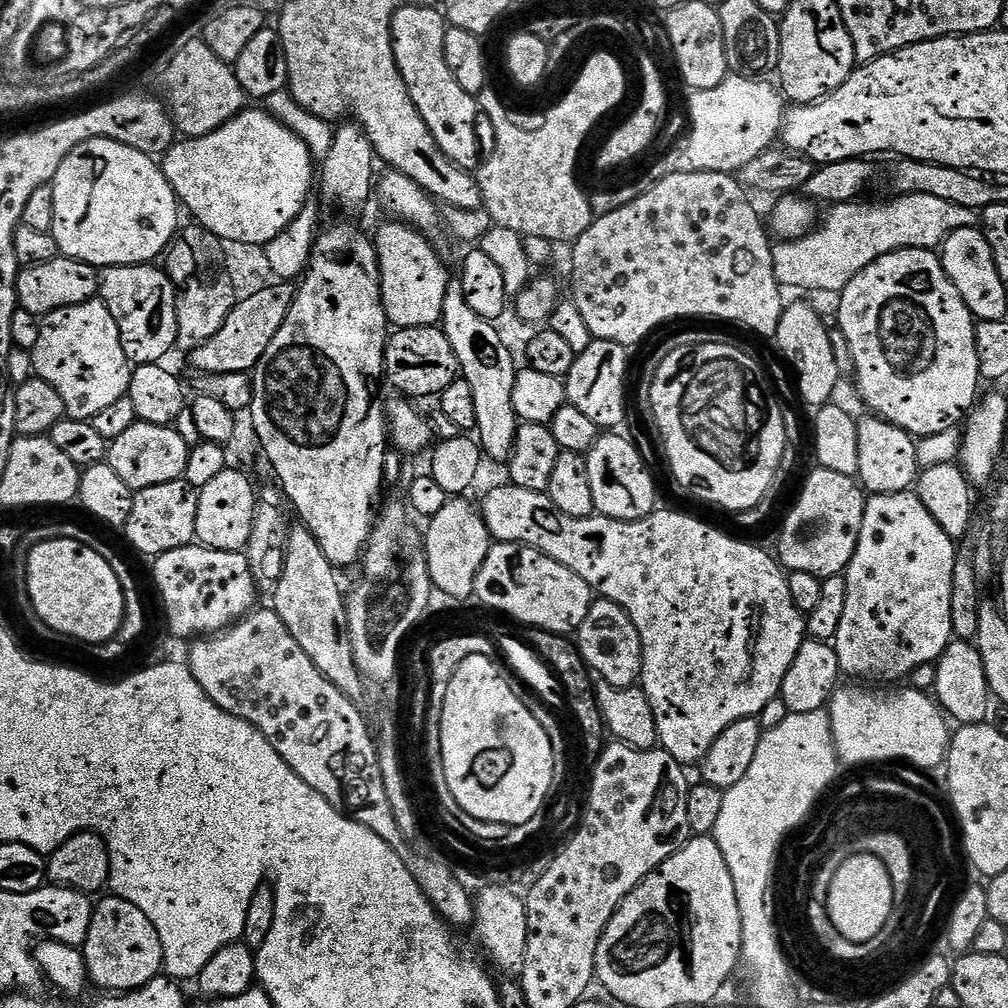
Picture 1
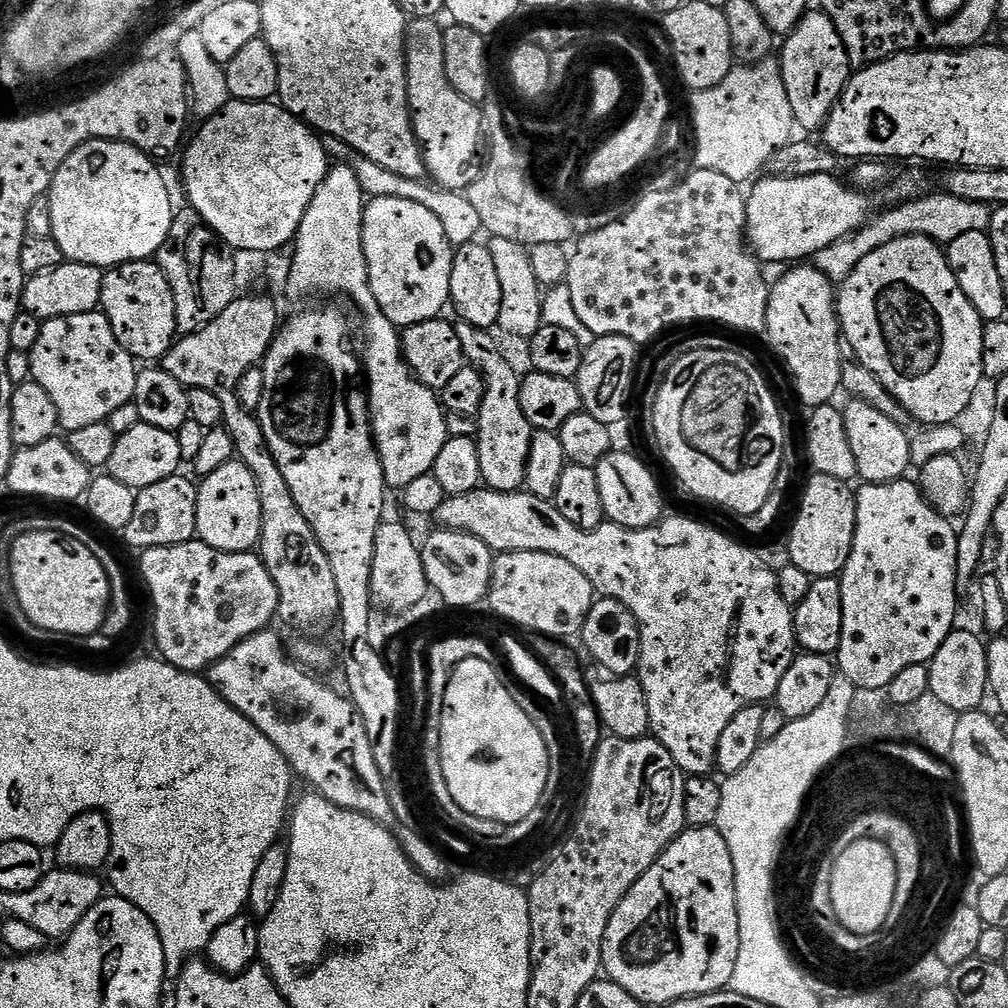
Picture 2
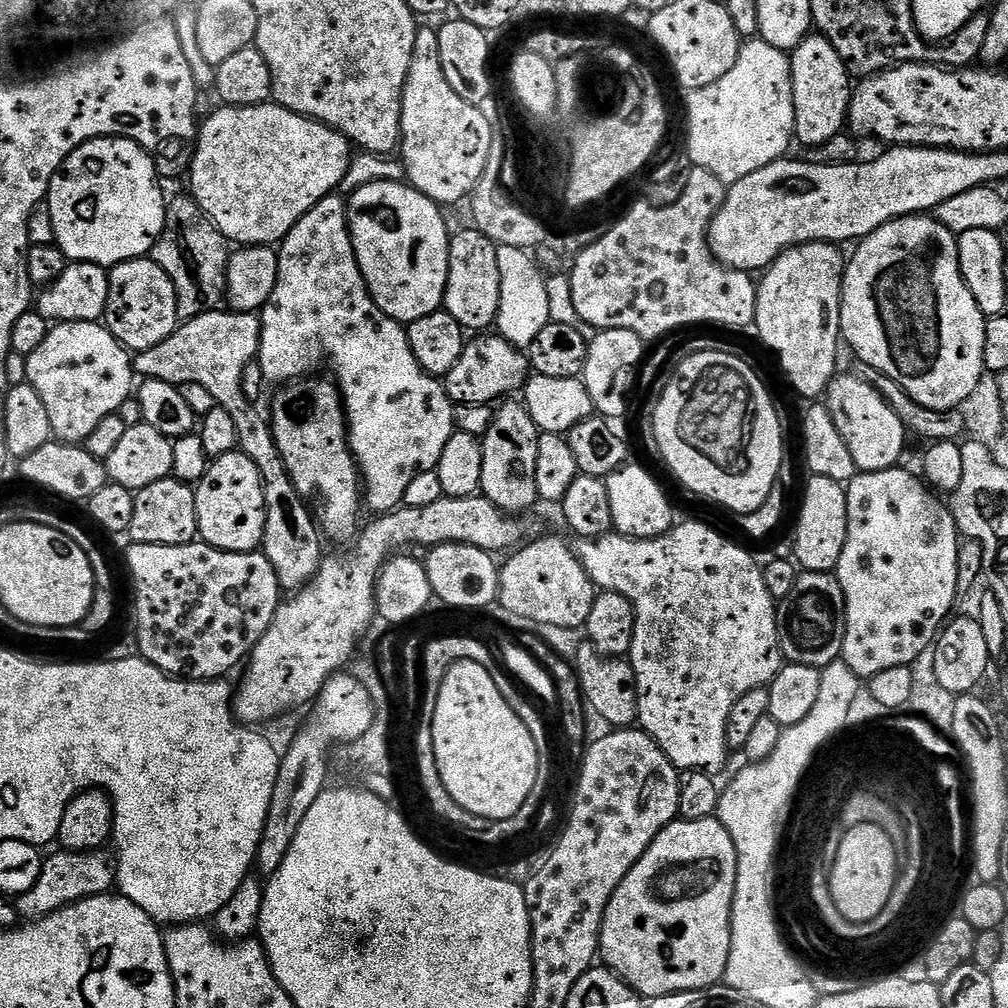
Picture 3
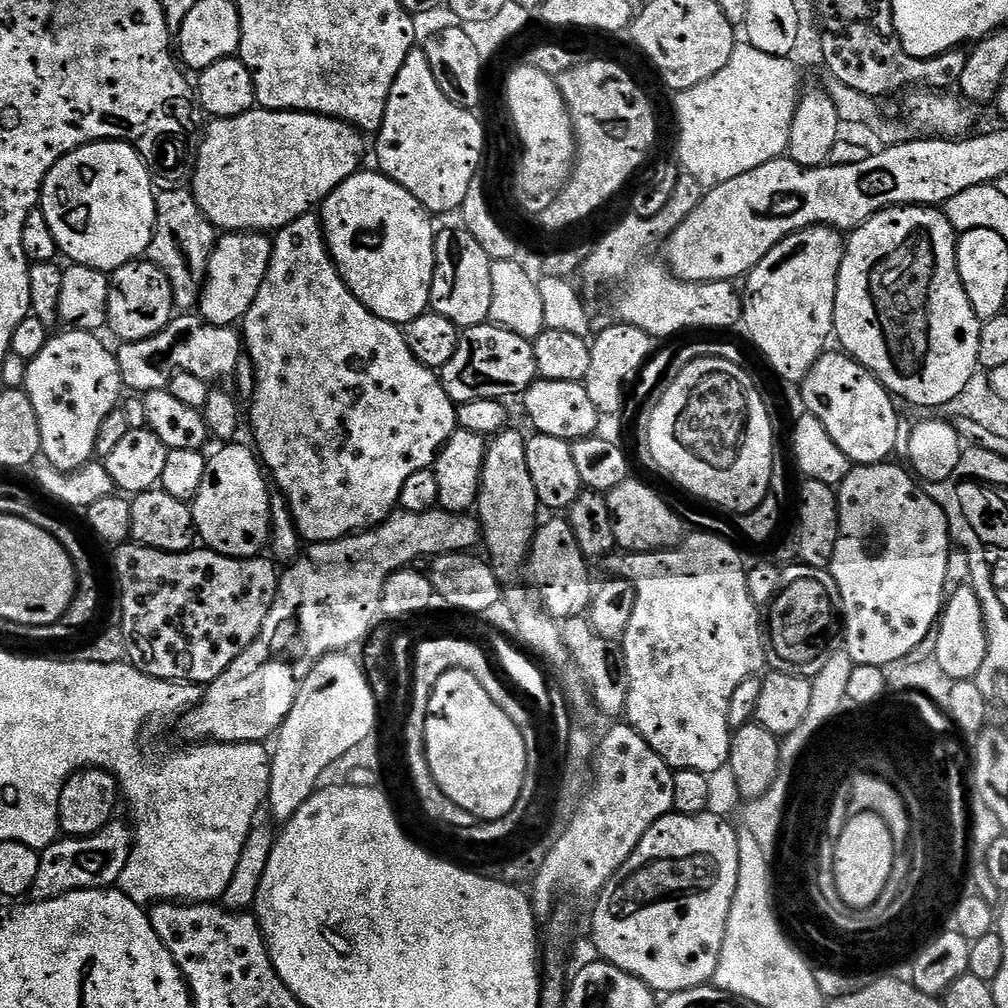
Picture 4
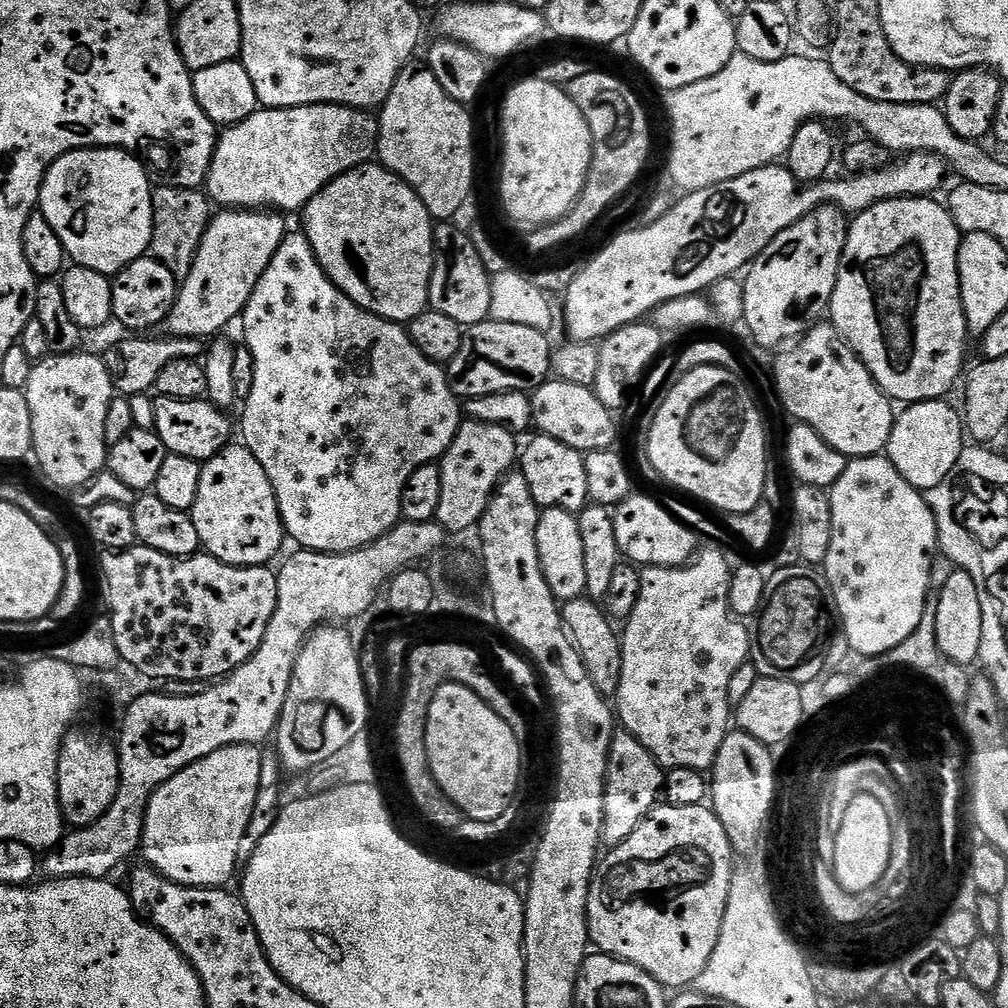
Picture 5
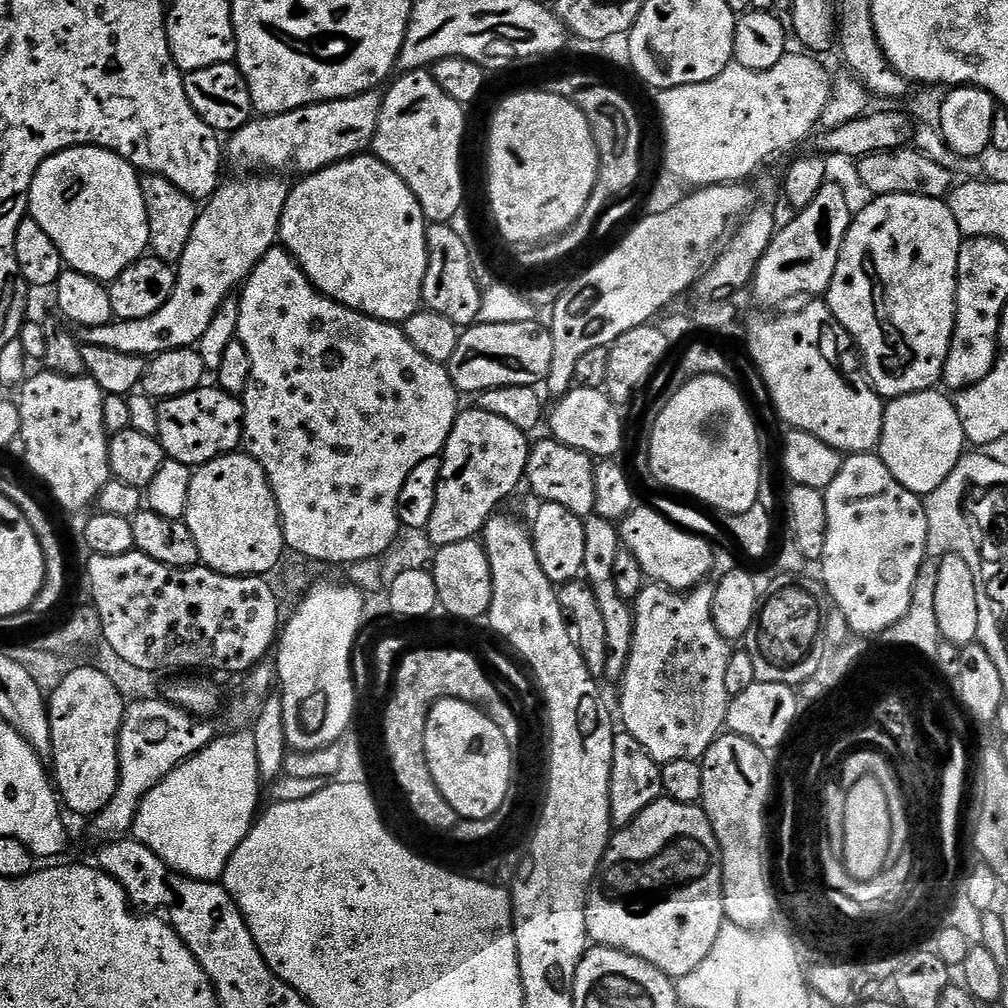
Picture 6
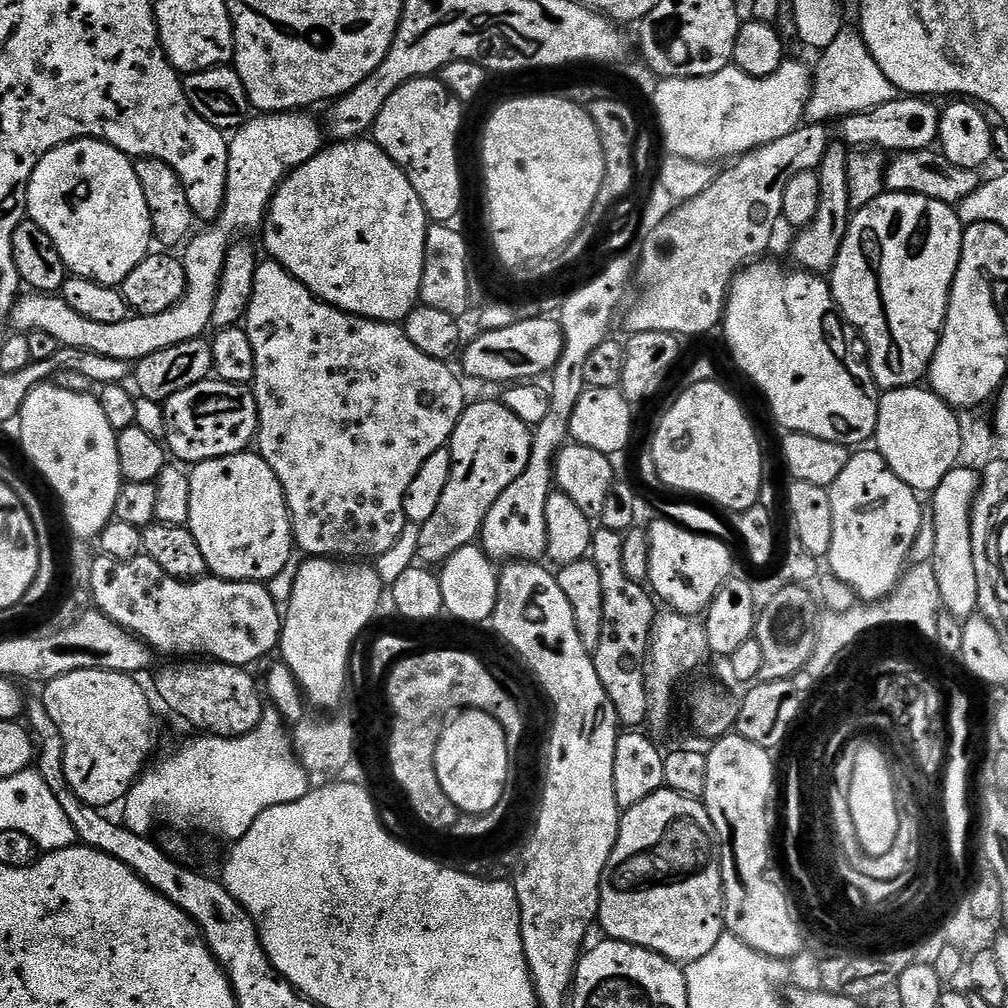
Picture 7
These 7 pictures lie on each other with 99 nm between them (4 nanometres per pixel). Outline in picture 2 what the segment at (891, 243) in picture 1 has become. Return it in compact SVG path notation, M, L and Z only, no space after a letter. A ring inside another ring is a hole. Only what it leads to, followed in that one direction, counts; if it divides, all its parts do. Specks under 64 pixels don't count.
M940 190L937 196L921 195L914 200L896 202L893 208L871 217L857 232L851 232L846 238L826 246L814 257L814 267L822 276L833 282L843 282L856 269L858 262L866 258L866 254L874 254L878 246L886 246L886 242L897 240L903 236L925 236L941 246L954 242L954 238L962 238L962 234L971 232L987 232L992 220L993 209L986 204L966 202L962 198L954 198L950 193Z

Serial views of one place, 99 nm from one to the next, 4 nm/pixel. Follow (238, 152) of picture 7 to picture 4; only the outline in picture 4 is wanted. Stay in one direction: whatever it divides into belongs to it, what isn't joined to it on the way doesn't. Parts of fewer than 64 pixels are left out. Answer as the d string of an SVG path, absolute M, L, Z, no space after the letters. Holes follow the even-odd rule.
M224 232L210 254L208 276L200 294L199 315L218 326L236 326L254 306L272 257L272 240L259 232Z

